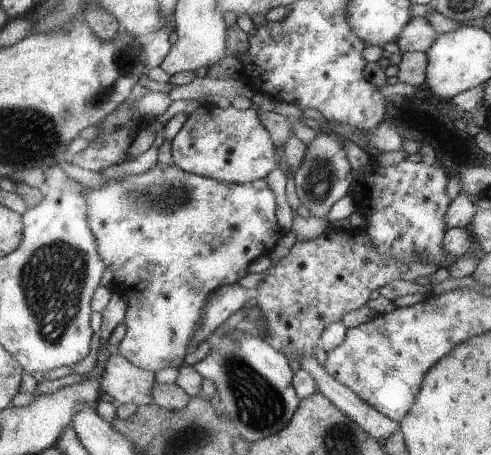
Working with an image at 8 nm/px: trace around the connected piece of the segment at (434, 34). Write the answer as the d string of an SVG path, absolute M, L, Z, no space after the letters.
M414 17L401 32L397 44L403 54L407 52L427 53L439 36L440 34L425 17Z

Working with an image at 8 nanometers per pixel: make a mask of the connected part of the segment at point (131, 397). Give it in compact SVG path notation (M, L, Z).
M117 351L108 358L104 368L101 390L119 404L149 406L155 402L153 388L157 384L154 372L135 366Z

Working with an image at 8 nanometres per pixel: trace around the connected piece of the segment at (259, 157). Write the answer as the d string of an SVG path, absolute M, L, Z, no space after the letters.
M205 101L189 115L189 120L173 139L175 164L191 174L233 184L267 178L277 166L277 152L271 132L259 118L259 113L253 107L249 110L232 105L219 108Z

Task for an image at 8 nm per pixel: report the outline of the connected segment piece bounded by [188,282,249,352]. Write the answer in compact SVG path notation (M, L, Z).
M235 282L233 284L222 286L210 296L209 304L203 308L203 316L199 322L199 328L189 344L189 352L196 349L201 343L210 341L211 336L223 326L229 316L233 316L237 310L241 310L247 301L247 289Z

